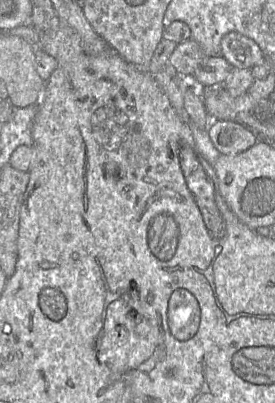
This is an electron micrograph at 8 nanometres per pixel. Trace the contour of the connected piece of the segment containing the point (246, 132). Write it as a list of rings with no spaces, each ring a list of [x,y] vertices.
[[[211,120],[207,132],[221,155],[237,155],[259,141],[258,136],[249,128],[228,120]]]

